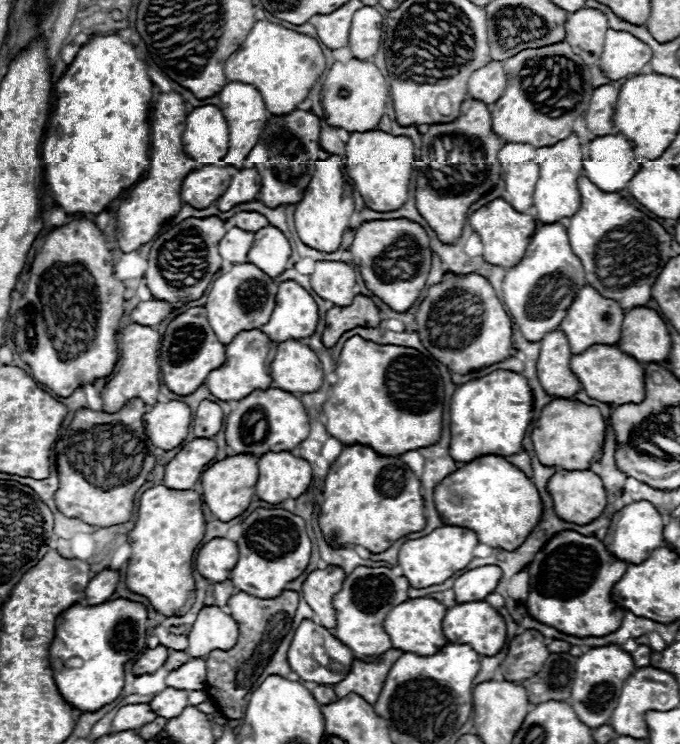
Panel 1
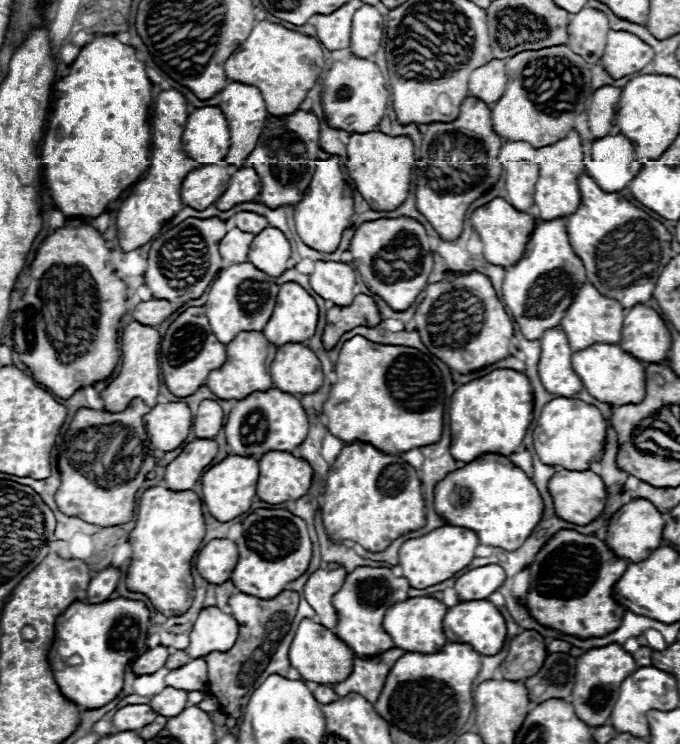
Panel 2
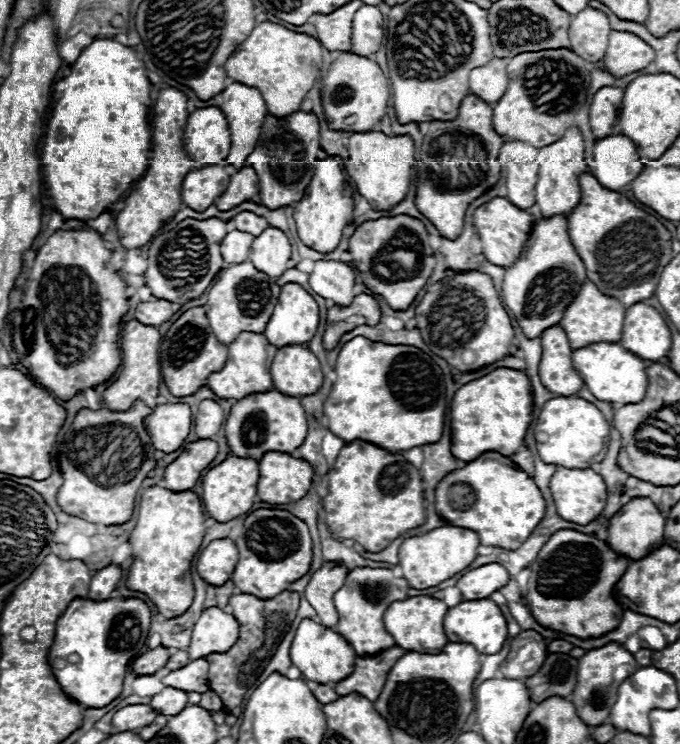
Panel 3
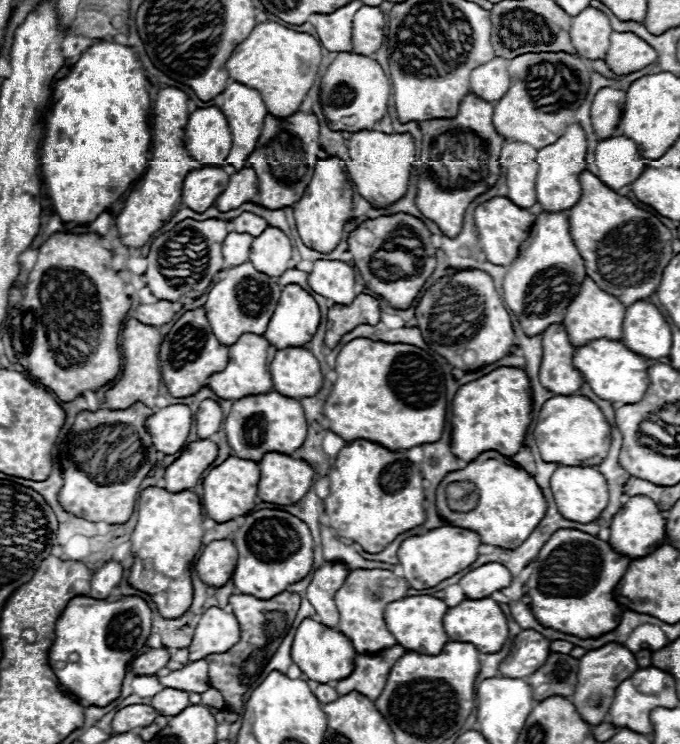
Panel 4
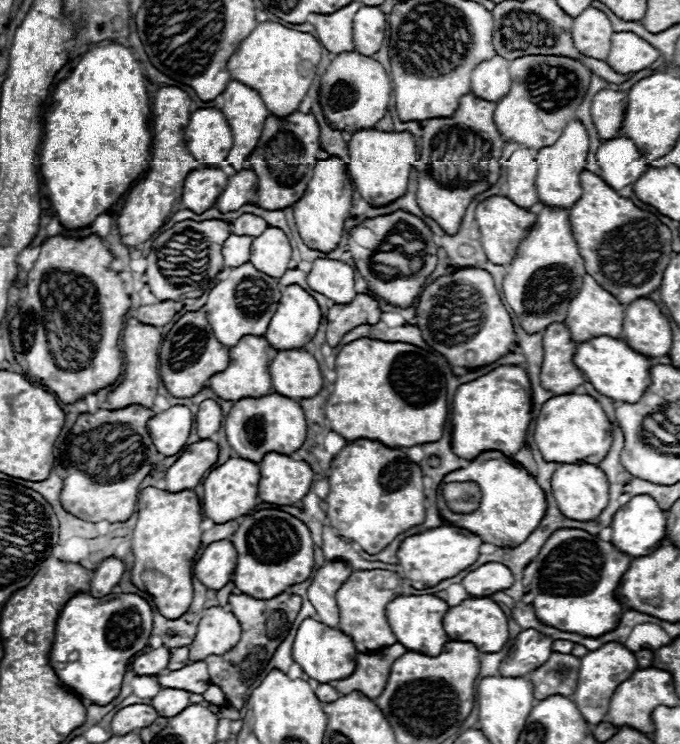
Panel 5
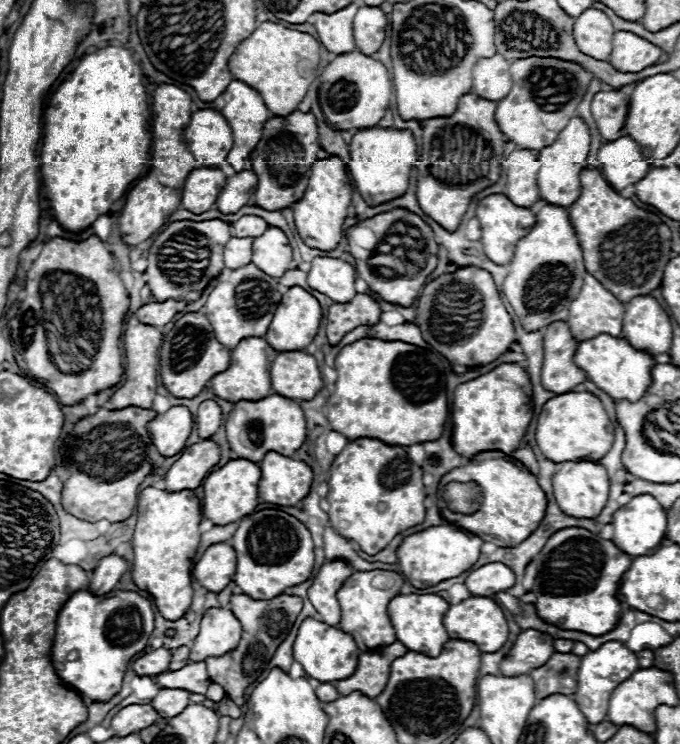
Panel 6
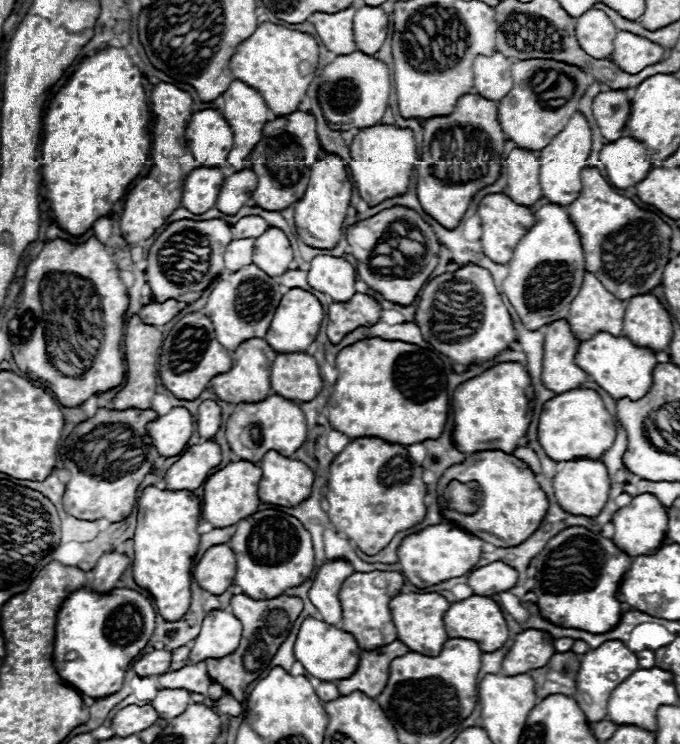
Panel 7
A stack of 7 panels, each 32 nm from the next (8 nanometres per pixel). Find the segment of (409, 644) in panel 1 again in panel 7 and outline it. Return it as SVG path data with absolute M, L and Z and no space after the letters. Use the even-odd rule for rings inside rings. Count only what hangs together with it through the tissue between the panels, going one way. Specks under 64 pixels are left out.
M426 592L426 594L398 594L390 600L390 612L394 618L394 626L398 632L398 640L402 640L412 652L420 652L426 656L438 656L444 642L448 640L446 628L444 628L444 612L450 608L450 602L436 594L436 592Z

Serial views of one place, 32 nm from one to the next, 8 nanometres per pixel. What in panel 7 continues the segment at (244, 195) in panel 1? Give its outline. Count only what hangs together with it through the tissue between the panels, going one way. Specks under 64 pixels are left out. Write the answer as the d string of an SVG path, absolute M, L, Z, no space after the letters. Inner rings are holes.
M240 170L224 178L220 194L216 198L216 208L224 214L236 214L244 202L252 196L256 186L256 174L252 170Z

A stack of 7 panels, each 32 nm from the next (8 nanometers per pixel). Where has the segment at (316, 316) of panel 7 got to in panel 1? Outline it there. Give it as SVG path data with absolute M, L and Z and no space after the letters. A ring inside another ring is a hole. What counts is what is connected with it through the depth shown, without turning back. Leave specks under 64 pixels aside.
M294 280L278 286L278 302L270 322L262 326L262 332L272 342L286 342L286 338L302 340L314 334L318 324L318 306L314 298Z

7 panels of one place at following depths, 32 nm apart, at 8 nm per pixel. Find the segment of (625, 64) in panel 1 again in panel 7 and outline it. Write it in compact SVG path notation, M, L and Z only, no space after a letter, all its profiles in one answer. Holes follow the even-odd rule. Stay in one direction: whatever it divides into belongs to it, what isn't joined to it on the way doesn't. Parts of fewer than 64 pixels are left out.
M618 30L614 38L614 54L610 56L612 62L618 62L622 70L628 74L638 74L650 66L650 62L660 62L664 56L664 48L648 38L636 36L626 30Z

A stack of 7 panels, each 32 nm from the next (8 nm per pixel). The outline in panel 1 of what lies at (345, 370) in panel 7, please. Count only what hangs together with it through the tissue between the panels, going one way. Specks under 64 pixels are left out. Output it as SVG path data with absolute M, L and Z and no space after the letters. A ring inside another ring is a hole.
M354 336L344 342L336 362L338 382L324 402L326 430L342 444L366 442L378 454L404 454L432 446L442 434L444 384L432 358L414 348L376 344Z

